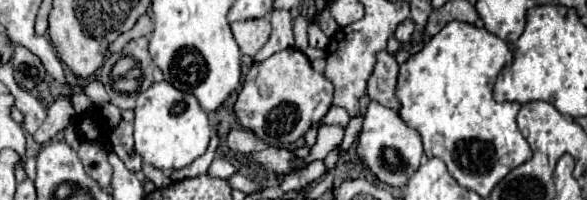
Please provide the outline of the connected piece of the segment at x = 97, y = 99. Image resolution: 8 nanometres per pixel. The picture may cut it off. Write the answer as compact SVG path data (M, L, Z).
M91 80L89 84L85 84L83 92L85 92L85 94L93 100L93 104L97 104L97 106L109 102L109 96L107 96L107 92L105 92L105 88L103 88L103 84L101 84L99 80Z

